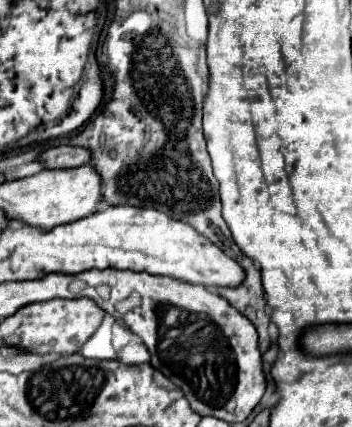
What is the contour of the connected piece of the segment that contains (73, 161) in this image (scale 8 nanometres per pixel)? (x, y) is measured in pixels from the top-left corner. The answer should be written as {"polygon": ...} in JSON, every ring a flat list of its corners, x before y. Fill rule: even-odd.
{"polygon":[[52,147,46,149,38,155,38,161,46,169,70,169,70,167,80,167,90,161,90,153,82,147]]}

